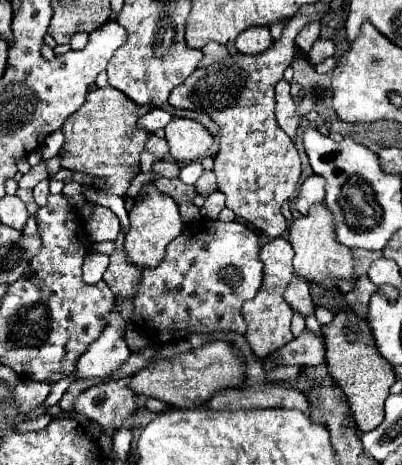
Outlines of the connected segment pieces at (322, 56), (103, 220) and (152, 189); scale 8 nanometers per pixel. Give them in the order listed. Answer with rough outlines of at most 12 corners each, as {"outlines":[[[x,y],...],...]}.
{"outlines":[[[318,38],[308,52],[308,60],[316,66],[334,54],[330,38]],[[94,206],[86,218],[92,242],[114,240],[120,222],[110,208]],[[152,184],[128,212],[126,250],[158,266],[184,226],[178,204]]]}

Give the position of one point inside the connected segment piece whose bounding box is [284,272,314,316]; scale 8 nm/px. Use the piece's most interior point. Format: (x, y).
(297, 294)

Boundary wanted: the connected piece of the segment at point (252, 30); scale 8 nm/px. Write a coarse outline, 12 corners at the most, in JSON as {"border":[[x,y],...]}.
{"border":[[250,26],[236,38],[238,52],[260,54],[272,44],[266,26]]}

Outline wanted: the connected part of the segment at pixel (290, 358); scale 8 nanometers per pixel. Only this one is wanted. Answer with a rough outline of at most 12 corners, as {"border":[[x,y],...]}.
{"border":[[304,330],[267,358],[282,366],[326,360],[322,336]]}

